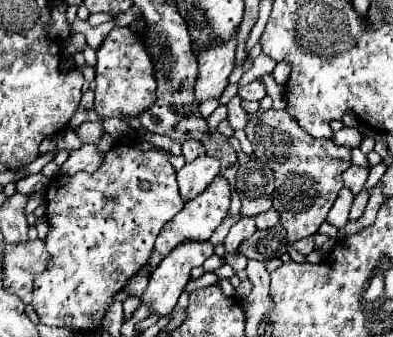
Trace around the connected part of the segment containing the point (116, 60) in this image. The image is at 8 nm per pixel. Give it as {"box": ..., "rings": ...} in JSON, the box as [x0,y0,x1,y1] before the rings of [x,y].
{"box":[94,27,156,117],"rings":[[[128,27],[112,29],[104,43],[96,51],[96,99],[94,107],[100,117],[136,117],[142,113],[150,103],[154,103],[156,93],[156,79],[152,59],[144,47],[144,41],[134,35]]]}

